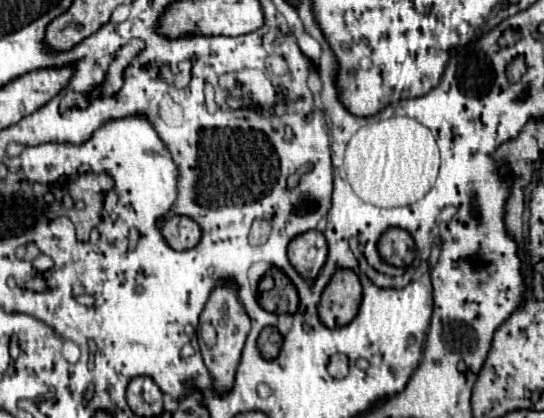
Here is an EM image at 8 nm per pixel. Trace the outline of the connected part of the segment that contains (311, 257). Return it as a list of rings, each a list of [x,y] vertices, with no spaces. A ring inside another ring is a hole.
[[[309,230],[289,244],[291,266],[305,280],[313,280],[327,258],[327,240],[319,230]]]

